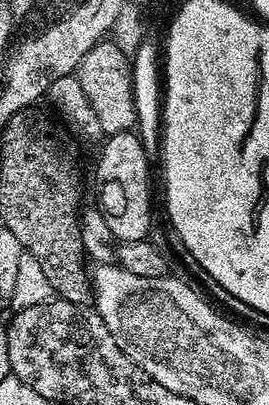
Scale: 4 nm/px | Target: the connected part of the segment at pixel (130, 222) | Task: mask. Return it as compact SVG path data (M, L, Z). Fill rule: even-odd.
M135 132L111 134L103 142L100 162L96 165L96 181L100 184L98 207L110 223L117 242L143 241L152 225L152 193L148 190L148 157Z

